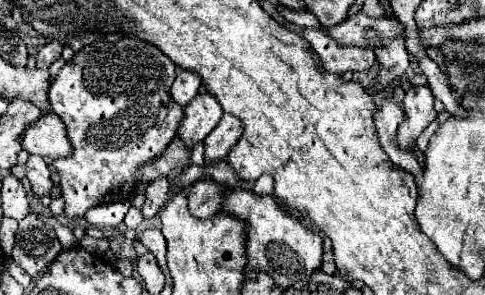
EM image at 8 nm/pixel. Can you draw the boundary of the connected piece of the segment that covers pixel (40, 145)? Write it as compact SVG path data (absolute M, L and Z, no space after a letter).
M45 113L35 123L31 123L23 135L21 145L29 154L51 159L67 157L71 153L67 131L55 113Z

